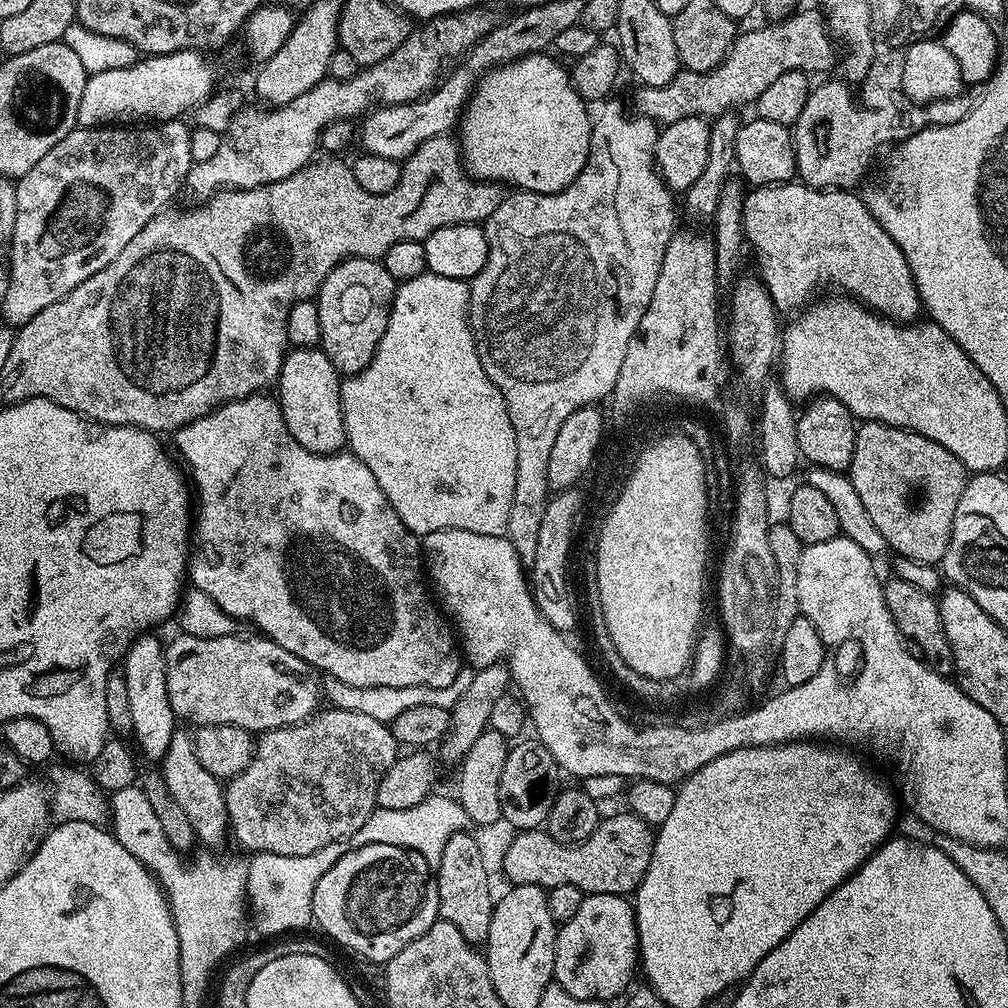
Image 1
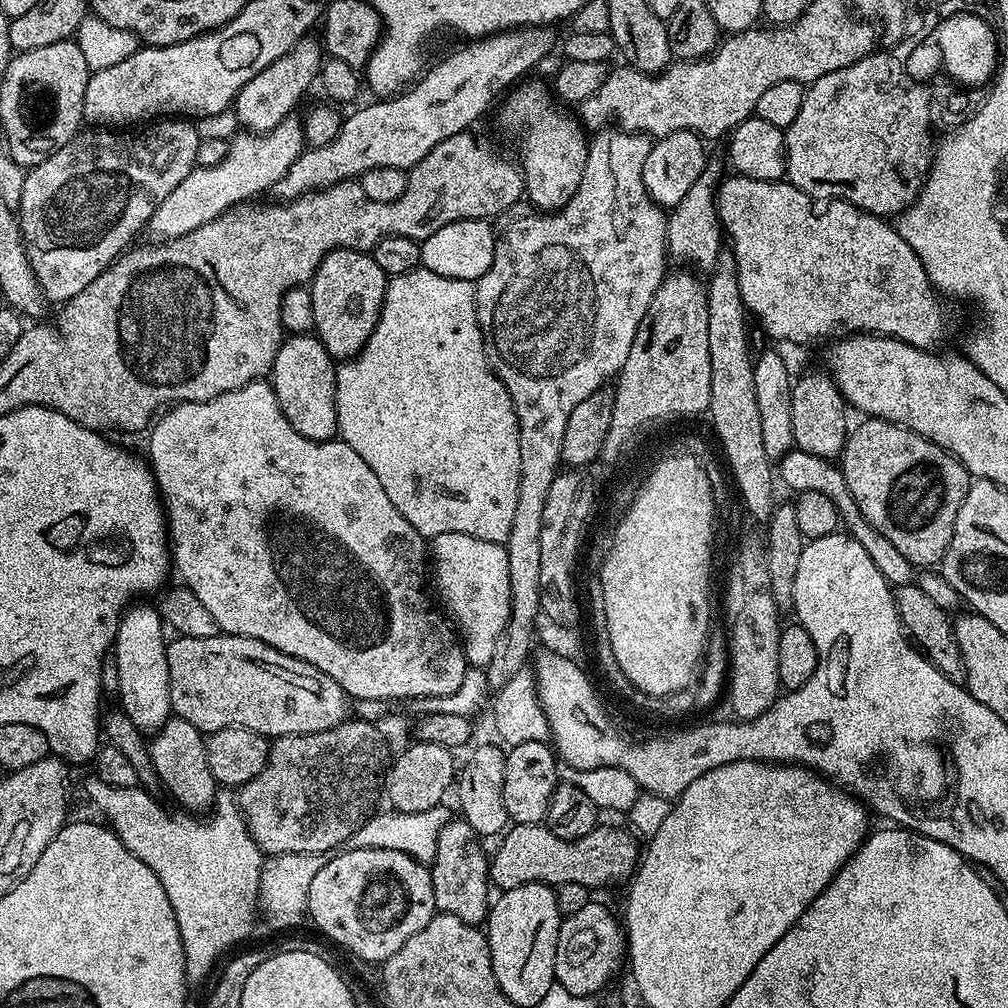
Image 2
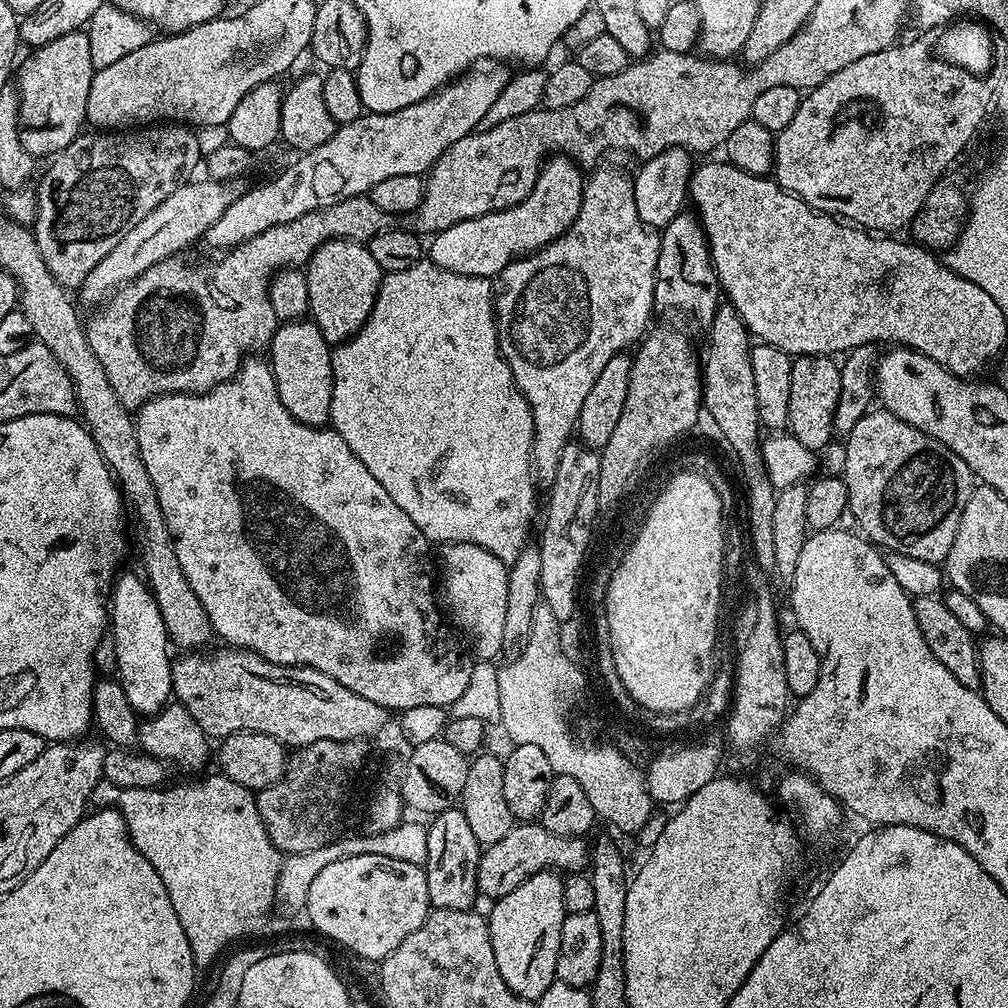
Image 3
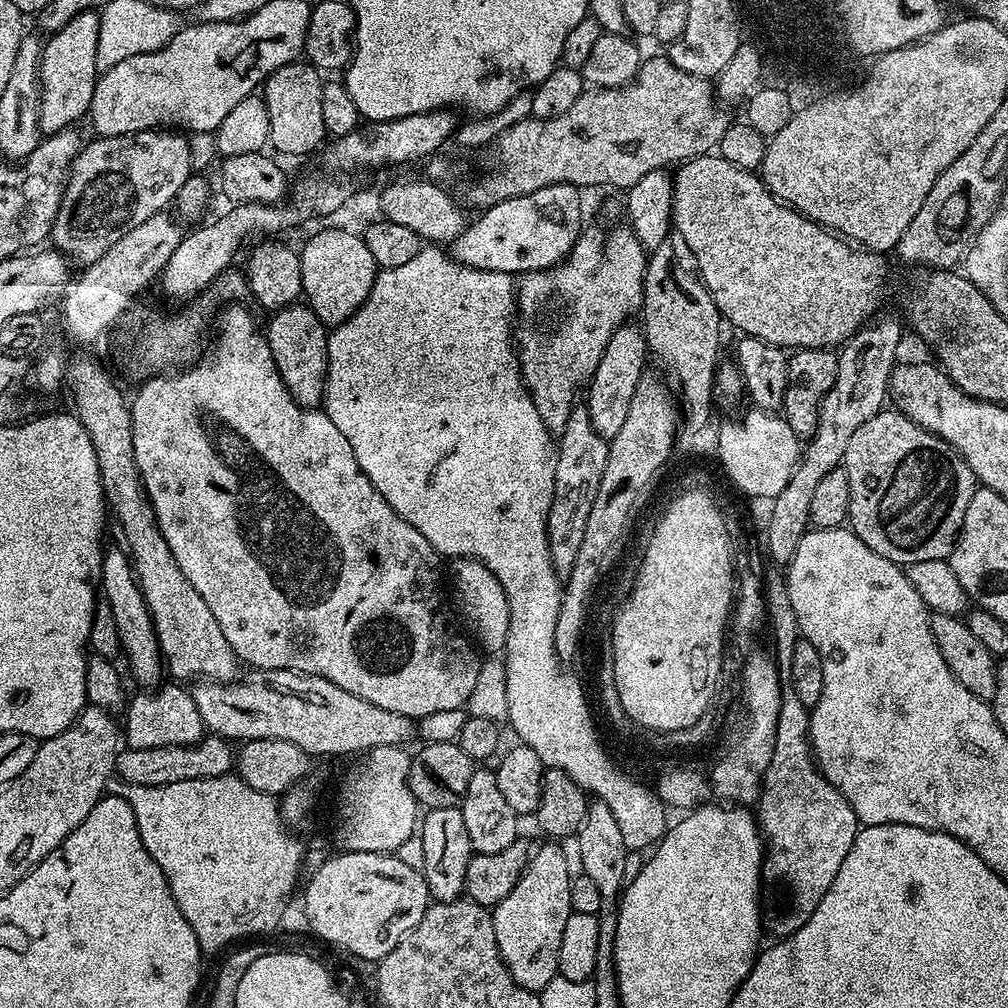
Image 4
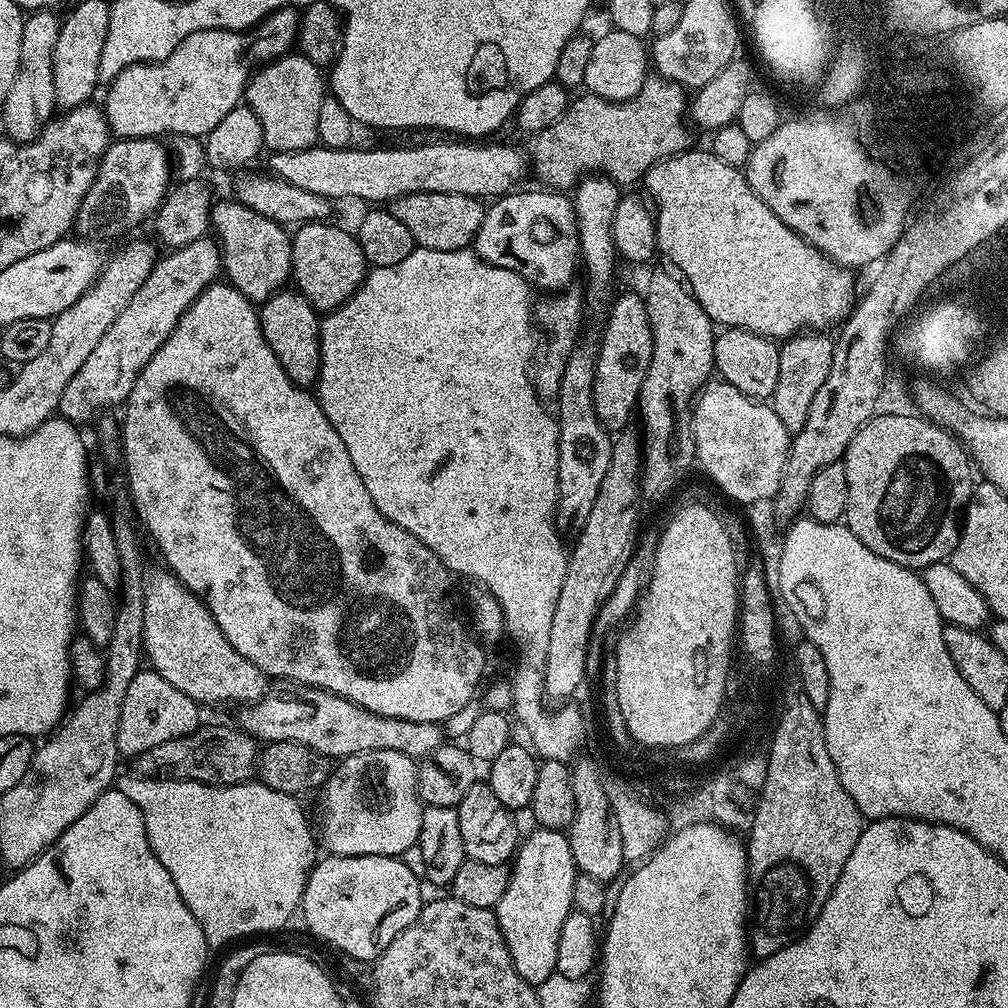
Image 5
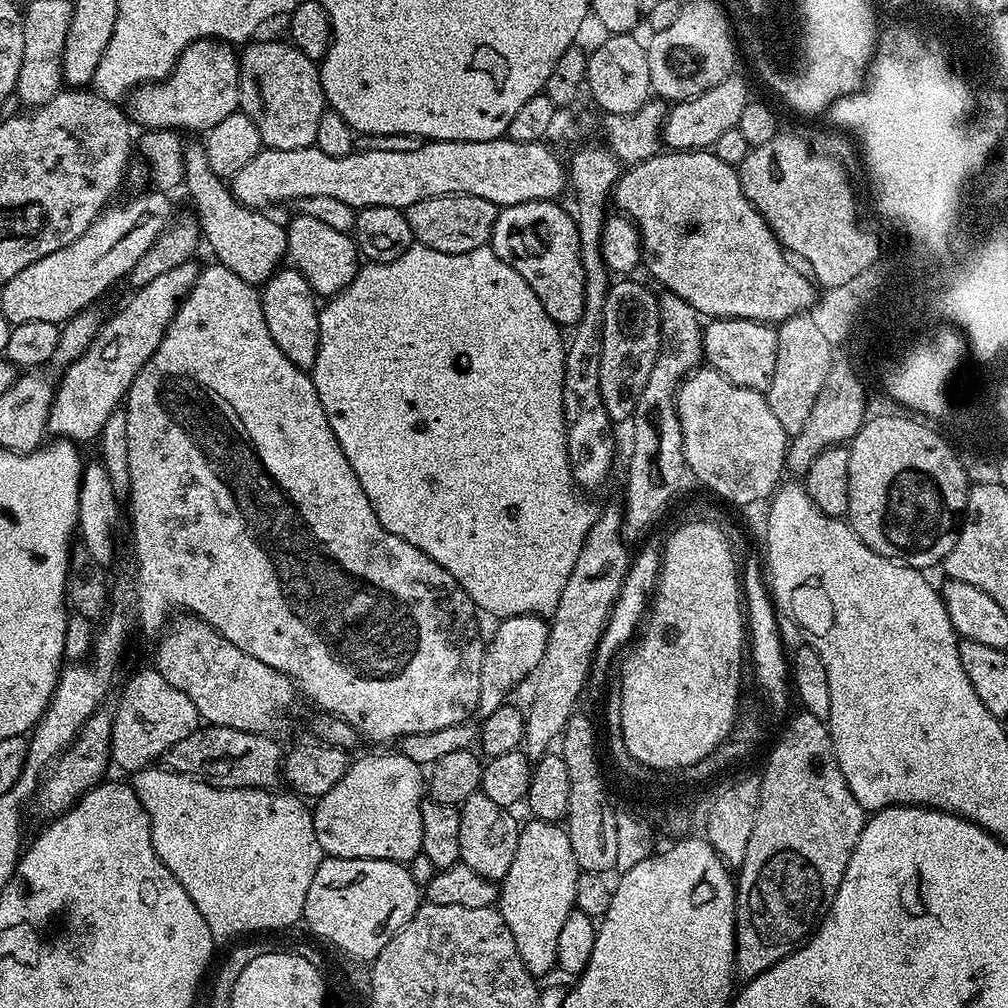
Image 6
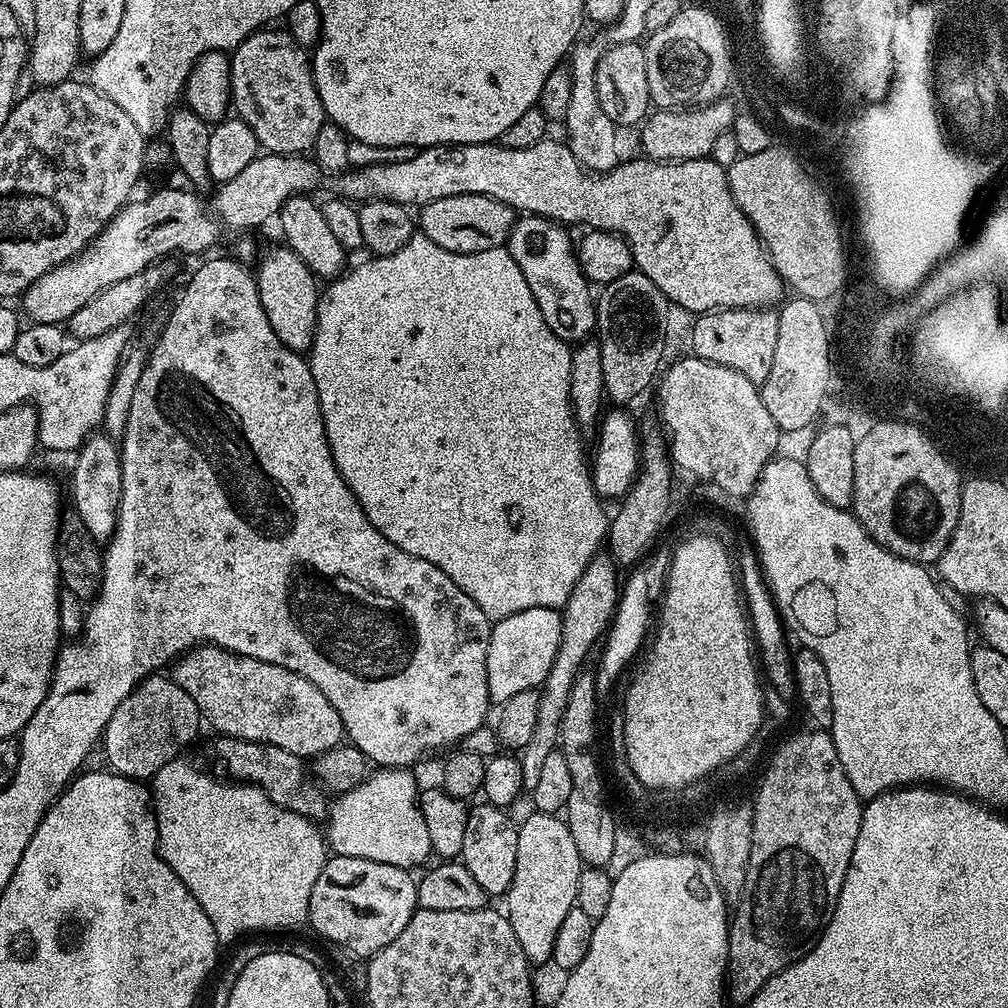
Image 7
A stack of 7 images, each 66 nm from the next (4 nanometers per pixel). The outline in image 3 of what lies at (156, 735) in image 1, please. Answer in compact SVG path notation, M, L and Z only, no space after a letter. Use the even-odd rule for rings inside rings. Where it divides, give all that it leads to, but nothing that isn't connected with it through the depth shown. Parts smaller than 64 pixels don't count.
M127 570L117 575L110 593L110 635L117 655L115 675L122 690L126 690L130 706L144 718L158 714L173 699L173 657L168 656L170 637L166 622L162 622L162 610L158 610L158 602L143 575L135 576Z

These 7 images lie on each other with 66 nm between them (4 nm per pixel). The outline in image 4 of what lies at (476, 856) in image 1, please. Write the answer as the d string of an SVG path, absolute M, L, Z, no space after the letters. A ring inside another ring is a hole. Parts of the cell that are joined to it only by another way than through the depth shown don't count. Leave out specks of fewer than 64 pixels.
M459 807L427 809L418 824L418 839L422 842L422 871L429 897L436 902L461 899L465 895L466 866L470 866L474 853Z

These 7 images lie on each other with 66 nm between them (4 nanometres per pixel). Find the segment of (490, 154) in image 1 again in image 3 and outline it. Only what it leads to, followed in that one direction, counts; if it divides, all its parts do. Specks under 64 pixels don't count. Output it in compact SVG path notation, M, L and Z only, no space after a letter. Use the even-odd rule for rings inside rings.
M552 154L545 159L530 197L532 208L520 206L514 221L514 234L518 238L519 247L525 252L544 248L576 221L582 206L585 179L585 173L571 156Z

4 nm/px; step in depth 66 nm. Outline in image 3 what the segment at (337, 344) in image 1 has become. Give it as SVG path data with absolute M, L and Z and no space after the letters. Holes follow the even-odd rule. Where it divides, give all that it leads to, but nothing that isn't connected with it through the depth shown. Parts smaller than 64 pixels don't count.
M327 240L313 254L304 272L306 290L310 290L310 319L322 330L330 346L343 344L370 318L382 273L370 250L358 240Z

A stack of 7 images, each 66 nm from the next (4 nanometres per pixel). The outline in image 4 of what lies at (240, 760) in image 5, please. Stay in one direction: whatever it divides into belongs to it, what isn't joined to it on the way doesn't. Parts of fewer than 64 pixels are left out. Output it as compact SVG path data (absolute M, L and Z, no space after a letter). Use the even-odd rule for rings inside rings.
M205 735L197 744L169 748L125 747L116 756L115 775L134 786L170 786L170 782L201 780L207 776L226 776L234 768L234 748L221 736Z

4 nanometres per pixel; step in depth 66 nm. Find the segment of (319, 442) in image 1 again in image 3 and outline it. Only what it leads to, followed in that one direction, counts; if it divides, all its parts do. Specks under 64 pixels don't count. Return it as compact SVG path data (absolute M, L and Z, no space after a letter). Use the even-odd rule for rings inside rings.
M310 318L290 320L277 327L270 345L270 367L282 398L282 406L298 418L298 422L315 428L327 425L332 419L332 354L333 349L322 338L322 330Z

